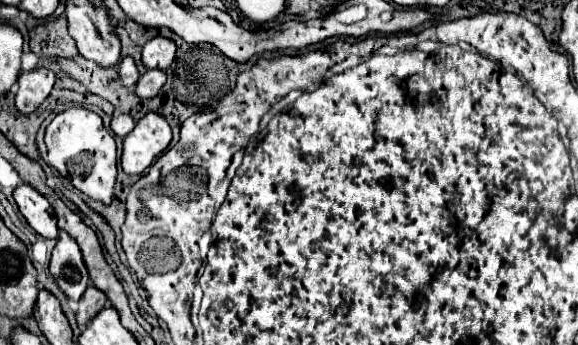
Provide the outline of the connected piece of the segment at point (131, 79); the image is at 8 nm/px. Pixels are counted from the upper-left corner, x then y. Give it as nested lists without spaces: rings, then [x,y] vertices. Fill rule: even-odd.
[[[123,57],[121,63],[117,65],[117,69],[119,69],[119,79],[121,79],[127,87],[131,87],[131,85],[137,83],[137,79],[139,79],[139,71],[137,71],[135,61],[133,61],[131,57]]]

